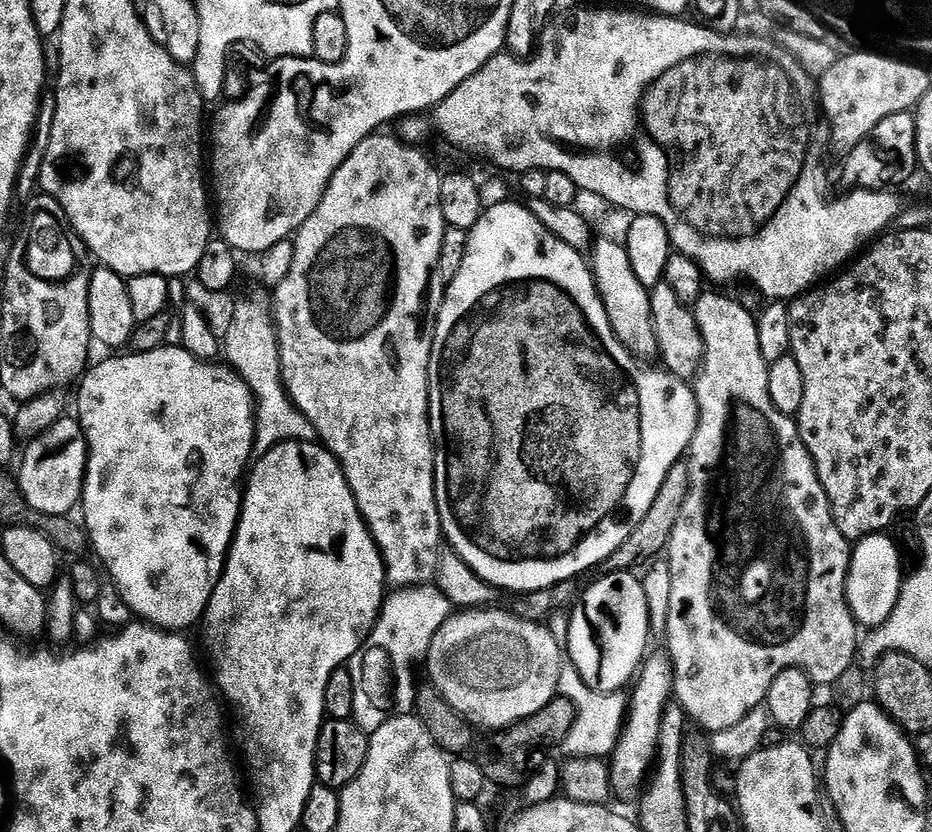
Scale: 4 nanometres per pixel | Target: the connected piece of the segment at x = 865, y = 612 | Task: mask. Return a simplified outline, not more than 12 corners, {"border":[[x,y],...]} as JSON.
{"border":[[888,534],[855,541],[848,605],[883,629],[900,597],[900,552]]}

